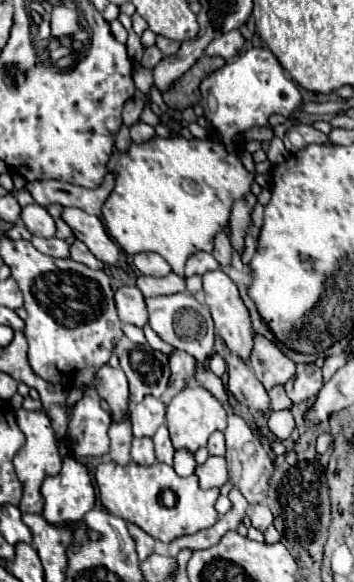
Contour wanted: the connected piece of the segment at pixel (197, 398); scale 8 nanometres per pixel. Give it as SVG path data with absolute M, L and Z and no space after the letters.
M192 383L188 387L184 387L170 403L168 403L168 411L166 411L166 421L168 421L168 429L170 429L170 439L174 443L176 449L190 449L196 451L200 447L206 445L208 437L214 431L224 431L226 429L226 411L220 405L220 401L208 393L202 385Z

